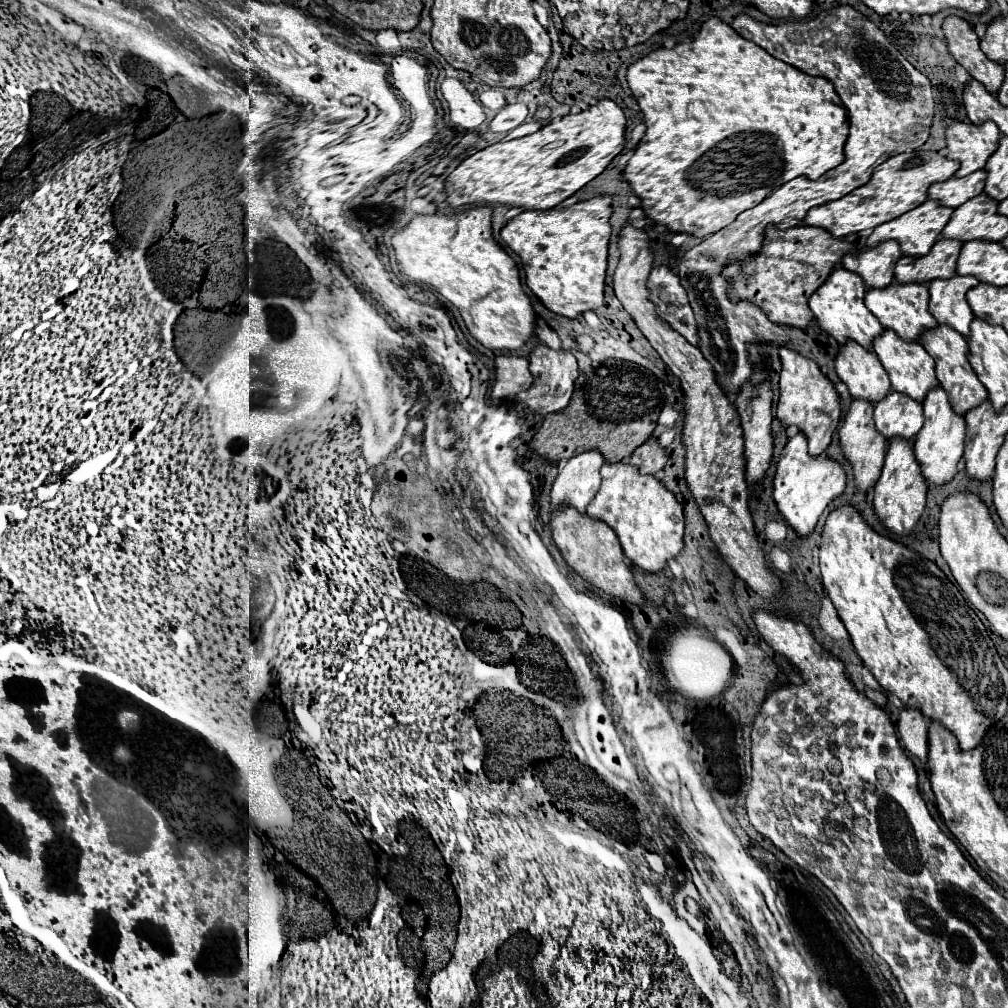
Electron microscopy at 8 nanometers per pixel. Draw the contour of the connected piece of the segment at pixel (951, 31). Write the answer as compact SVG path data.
M948 16L942 24L942 32L954 60L994 94L1002 86L1004 66L986 58L986 54L980 50L980 40L974 28L960 16Z

